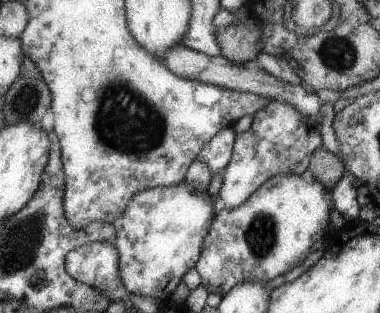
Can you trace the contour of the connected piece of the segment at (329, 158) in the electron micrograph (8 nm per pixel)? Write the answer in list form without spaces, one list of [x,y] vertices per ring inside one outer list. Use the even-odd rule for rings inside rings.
[[[319,147],[311,157],[309,171],[313,173],[315,180],[325,185],[328,190],[337,186],[346,174],[344,161],[329,149]]]

